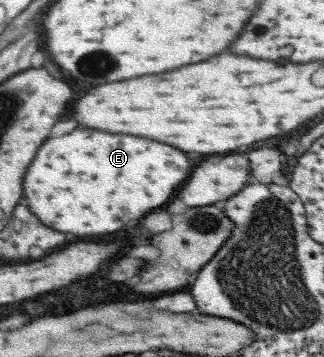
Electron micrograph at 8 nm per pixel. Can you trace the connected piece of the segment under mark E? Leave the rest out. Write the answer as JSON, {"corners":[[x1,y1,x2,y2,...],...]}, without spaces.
{"corners":[[79,128,47,140,37,150,23,178,23,196,41,224,65,234,101,236,121,230,131,220,139,220,167,202,189,172,191,162,173,146]]}

